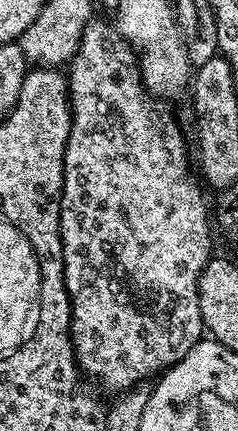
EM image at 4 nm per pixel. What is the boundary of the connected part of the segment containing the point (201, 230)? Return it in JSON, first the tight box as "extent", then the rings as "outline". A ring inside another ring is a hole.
{"extent":[60,18,212,394],"outline":[[[99,18],[91,19],[87,24],[84,34],[80,38],[80,46],[78,52],[74,55],[74,59],[68,65],[68,83],[70,86],[70,133],[68,134],[68,146],[64,150],[64,182],[62,183],[62,205],[60,206],[60,234],[62,235],[62,261],[64,262],[64,282],[68,290],[68,298],[70,299],[70,337],[72,338],[72,346],[74,347],[74,359],[78,361],[78,367],[91,381],[99,380],[111,394],[117,394],[126,391],[134,384],[141,384],[149,381],[151,378],[157,377],[159,374],[171,368],[176,362],[180,362],[180,358],[184,358],[184,354],[188,354],[188,350],[192,350],[192,346],[196,346],[199,340],[203,339],[204,329],[202,327],[202,315],[200,314],[200,298],[198,297],[198,279],[204,270],[204,266],[212,258],[210,252],[210,228],[212,232],[212,224],[208,219],[208,204],[202,201],[202,192],[198,189],[199,181],[190,177],[190,164],[186,161],[186,148],[182,145],[182,136],[178,133],[177,128],[170,120],[162,120],[160,113],[154,109],[155,101],[144,91],[144,85],[139,72],[133,63],[130,64],[126,59],[131,59],[132,52],[125,40],[113,27],[110,28],[104,21]]]}

